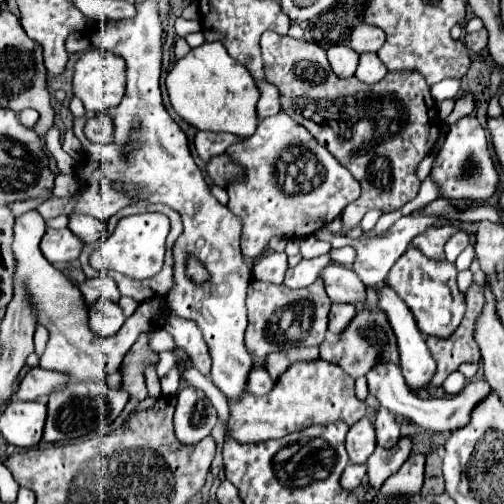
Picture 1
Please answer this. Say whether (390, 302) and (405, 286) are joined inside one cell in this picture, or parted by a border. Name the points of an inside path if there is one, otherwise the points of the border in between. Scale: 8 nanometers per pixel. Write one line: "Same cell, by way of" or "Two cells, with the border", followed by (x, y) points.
Two cells, with the border (385, 282), (396, 290), (400, 299), (410, 308), (420, 331), (425, 336)

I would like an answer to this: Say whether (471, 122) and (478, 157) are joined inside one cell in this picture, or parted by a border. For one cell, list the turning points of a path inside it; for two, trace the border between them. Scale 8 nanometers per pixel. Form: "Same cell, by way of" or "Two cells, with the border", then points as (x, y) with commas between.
Same cell, by way of (465, 138), (477, 152)

